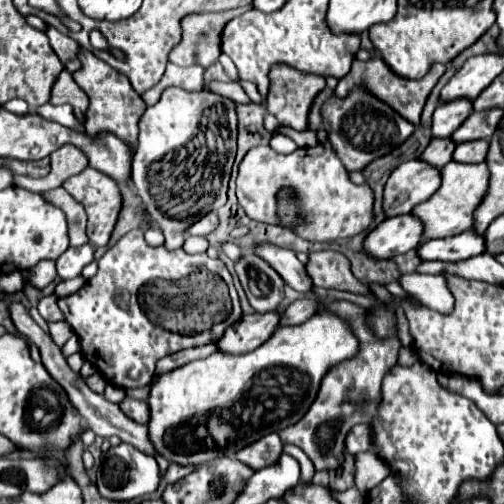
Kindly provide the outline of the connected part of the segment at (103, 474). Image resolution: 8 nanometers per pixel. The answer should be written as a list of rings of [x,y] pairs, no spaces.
[[[129,444],[111,446],[105,454],[101,454],[101,466],[97,472],[97,490],[107,500],[129,502],[129,500],[147,496],[157,490],[159,480],[161,480],[161,474],[159,474],[157,460],[153,456],[143,454],[141,450],[135,450]]]

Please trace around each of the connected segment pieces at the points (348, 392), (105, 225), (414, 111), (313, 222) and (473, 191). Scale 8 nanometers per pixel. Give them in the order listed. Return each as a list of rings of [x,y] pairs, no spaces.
[[[331,302],[327,304],[331,310],[339,310],[339,314],[347,314],[347,322],[351,322],[351,328],[355,334],[359,334],[359,342],[363,342],[363,352],[359,352],[359,358],[355,362],[347,362],[347,366],[337,366],[323,378],[319,394],[315,402],[311,404],[309,412],[293,424],[293,428],[279,430],[279,438],[283,442],[291,442],[299,446],[313,462],[315,470],[337,470],[341,468],[345,460],[345,438],[357,424],[369,424],[375,410],[381,402],[381,382],[387,376],[387,372],[397,366],[399,362],[399,338],[377,338],[373,328],[369,326],[369,310],[347,302]]]
[[[85,168],[63,186],[87,212],[89,242],[93,246],[107,246],[121,210],[121,194],[115,182],[95,168]]]
[[[377,56],[377,58],[371,58],[367,62],[359,62],[355,60],[349,74],[345,78],[339,80],[337,88],[335,88],[335,94],[337,96],[347,96],[353,88],[361,86],[363,90],[367,90],[371,96],[375,96],[377,100],[385,102],[387,106],[391,106],[397,114],[401,114],[407,122],[419,126],[419,118],[421,118],[421,112],[423,112],[423,106],[425,106],[425,100],[429,96],[429,92],[433,90],[433,86],[437,84],[437,80],[445,74],[445,66],[443,64],[435,64],[427,76],[423,76],[419,82],[415,80],[407,80],[407,78],[399,78],[397,74],[391,74],[391,70],[387,70],[387,66],[383,66],[383,60]]]
[[[329,142],[315,148],[297,148],[291,154],[277,154],[271,146],[257,146],[247,152],[239,166],[237,176],[237,200],[239,206],[251,220],[275,224],[281,220],[277,216],[277,194],[281,190],[293,190],[297,212],[303,222],[291,230],[303,240],[315,242],[333,242],[339,238],[351,238],[361,232],[367,232],[375,220],[373,214],[373,188],[369,184],[357,186],[349,180],[343,162],[337,158]]]
[[[449,162],[447,166],[443,166],[443,186],[427,202],[423,202],[423,206],[417,206],[413,210],[413,214],[419,214],[419,218],[423,218],[423,224],[427,226],[427,234],[423,234],[423,240],[455,236],[471,230],[471,226],[475,224],[473,216],[475,208],[485,198],[487,186],[489,186],[489,168],[485,162],[481,164]]]

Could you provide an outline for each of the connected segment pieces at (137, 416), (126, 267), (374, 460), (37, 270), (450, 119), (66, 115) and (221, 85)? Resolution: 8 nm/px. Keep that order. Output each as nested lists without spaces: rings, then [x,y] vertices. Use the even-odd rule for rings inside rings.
[[[125,398],[119,408],[123,410],[125,416],[129,416],[131,420],[135,420],[137,424],[149,424],[149,404],[141,402],[141,400],[133,400],[133,398]]]
[[[133,228],[131,232],[121,236],[119,242],[99,258],[97,262],[99,272],[79,292],[59,298],[57,302],[69,326],[79,336],[85,358],[97,366],[97,370],[105,376],[107,382],[119,388],[147,386],[153,378],[157,360],[185,348],[217,342],[225,334],[227,326],[241,318],[237,290],[231,282],[229,270],[223,268],[221,262],[211,260],[207,254],[195,254],[195,256],[187,254],[183,248],[167,250],[165,246],[149,246],[141,236],[143,236],[141,228]],[[195,270],[213,270],[219,276],[223,276],[223,280],[229,284],[233,312],[227,316],[227,320],[215,324],[211,330],[205,330],[201,334],[183,336],[183,334],[163,330],[155,326],[147,316],[143,316],[143,310],[139,308],[139,302],[137,302],[137,292],[143,282],[149,282],[151,278],[177,281]]]
[[[361,452],[357,454],[357,474],[355,474],[355,486],[361,492],[371,490],[373,486],[377,486],[379,482],[383,482],[389,474],[391,474],[391,466],[387,464],[387,460],[379,458],[377,452]]]
[[[43,260],[39,262],[37,266],[31,266],[27,270],[27,276],[29,276],[29,284],[37,290],[43,290],[47,284],[53,282],[53,278],[57,276],[55,272],[55,262],[53,260]]]
[[[457,98],[453,102],[443,102],[433,114],[433,136],[449,138],[473,112],[473,100]]]
[[[43,104],[43,106],[37,108],[37,114],[41,114],[47,120],[59,122],[59,124],[63,124],[63,126],[75,130],[75,132],[79,132],[79,130],[83,132],[85,130],[83,124],[77,120],[77,116],[75,116],[75,112],[73,112],[73,108],[69,104],[65,104],[65,108],[55,108],[51,104]]]
[[[213,80],[213,82],[209,84],[209,90],[211,90],[211,92],[215,92],[215,94],[220,94],[230,98],[236,103],[251,104],[251,100],[249,100],[247,94],[236,82],[215,82],[215,80]]]

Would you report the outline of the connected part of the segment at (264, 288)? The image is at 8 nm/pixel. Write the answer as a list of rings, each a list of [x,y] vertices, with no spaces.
[[[247,252],[235,264],[235,272],[255,312],[269,312],[279,308],[281,300],[285,298],[285,292],[283,292],[285,282],[283,278],[279,278],[279,274],[271,266],[267,266],[267,262]]]

